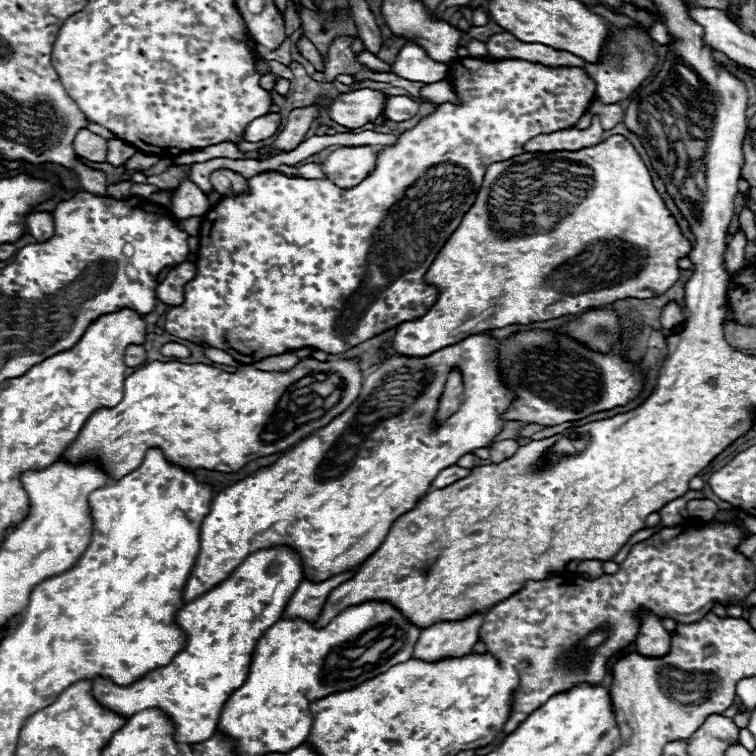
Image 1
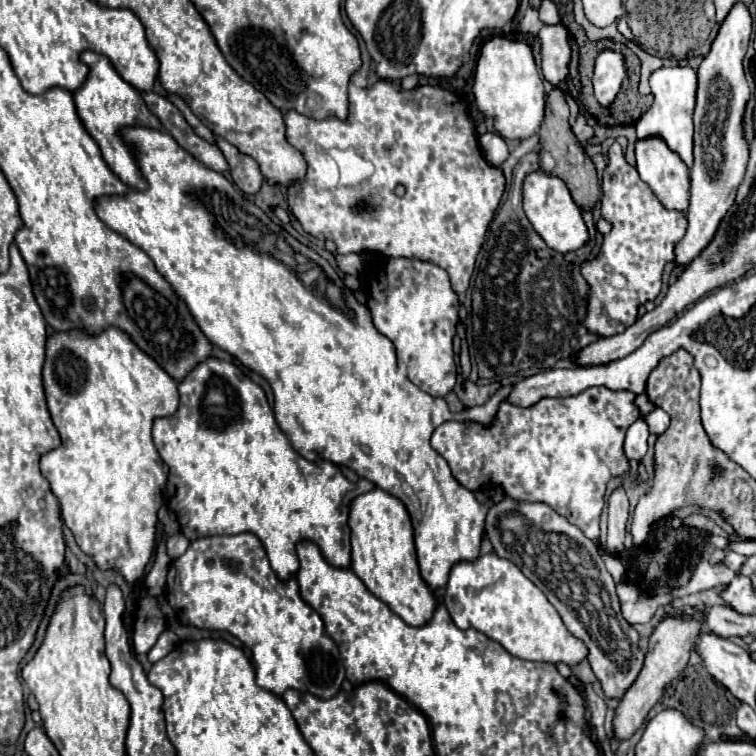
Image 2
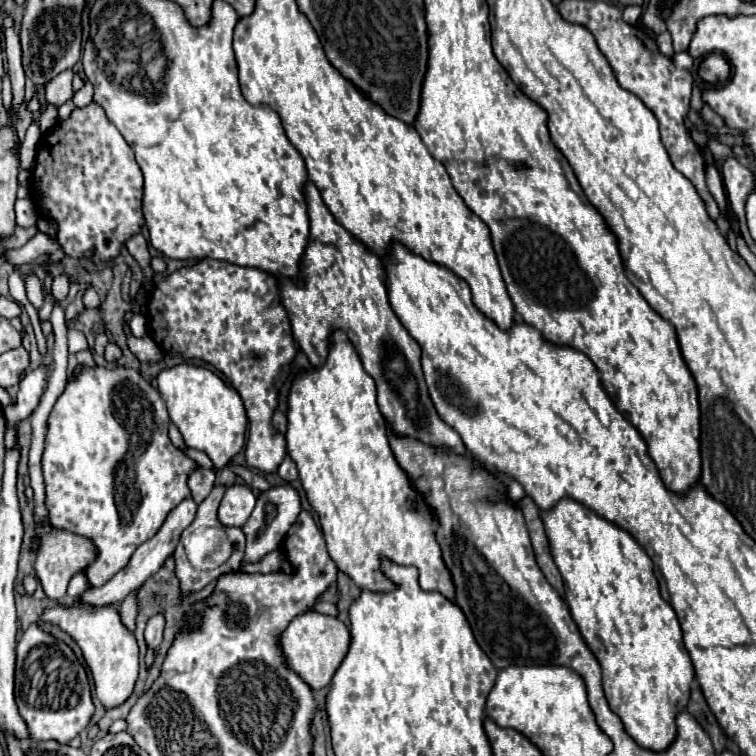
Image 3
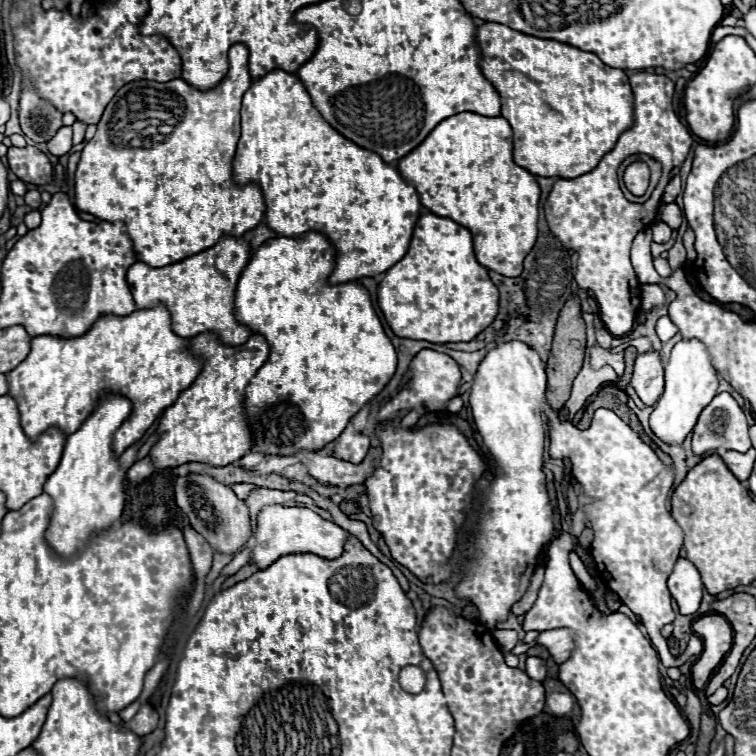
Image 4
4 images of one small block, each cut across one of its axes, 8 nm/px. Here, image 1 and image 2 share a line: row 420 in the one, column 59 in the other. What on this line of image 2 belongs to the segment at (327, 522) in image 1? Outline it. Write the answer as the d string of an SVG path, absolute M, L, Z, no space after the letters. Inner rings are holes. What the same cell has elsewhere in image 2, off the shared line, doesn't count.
M112 326L112 328L102 330L100 334L86 334L84 330L76 328L76 330L68 330L68 332L54 332L48 338L48 342L46 342L46 362L44 362L44 390L46 390L46 400L48 400L48 410L52 414L52 422L54 422L56 430L60 432L62 444L58 448L42 454L42 458L40 458L42 476L50 482L50 488L52 488L54 496L60 502L64 522L72 530L78 546L86 554L90 554L100 568L116 568L132 584L132 582L142 578L146 564L154 556L154 548L156 548L156 512L158 512L158 508L164 500L164 490L166 490L166 480L168 480L168 468L166 468L164 460L158 456L158 450L154 448L154 442L152 442L152 422L154 422L154 416L170 416L170 412L174 412L174 408L178 408L178 382L172 380L168 376L168 372L162 370L154 362L154 358L150 358L144 350L140 350L136 346L136 342L126 332L122 332L120 328Z

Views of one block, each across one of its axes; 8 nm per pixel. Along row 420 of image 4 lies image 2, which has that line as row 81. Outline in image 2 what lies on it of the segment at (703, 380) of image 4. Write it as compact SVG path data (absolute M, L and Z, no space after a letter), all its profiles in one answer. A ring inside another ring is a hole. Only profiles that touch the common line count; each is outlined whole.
M674 66L660 68L650 76L651 93L654 94L652 108L636 122L638 140L646 138L662 138L666 146L676 152L689 169L694 163L693 157L693 112L694 96L696 96L696 72L690 66Z

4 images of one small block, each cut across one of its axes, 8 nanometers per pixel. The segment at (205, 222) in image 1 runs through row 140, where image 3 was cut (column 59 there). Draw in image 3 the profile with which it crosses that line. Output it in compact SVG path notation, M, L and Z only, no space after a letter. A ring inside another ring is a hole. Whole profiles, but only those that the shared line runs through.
M76 366L74 378L66 382L64 392L60 394L60 398L56 400L56 404L48 416L46 448L44 448L44 456L42 456L42 470L44 470L44 482L46 482L46 508L50 514L50 524L54 524L56 528L66 528L70 532L78 532L82 536L90 536L94 540L94 544L98 544L98 560L90 566L90 572L86 572L90 587L100 587L102 584L106 584L118 570L122 570L128 564L134 550L160 530L160 526L164 524L170 510L174 510L182 500L190 498L188 476L198 468L198 464L170 442L168 426L170 426L170 418L168 418L168 410L166 410L166 404L164 404L160 392L138 370L126 368L126 366L114 366L114 368Z

